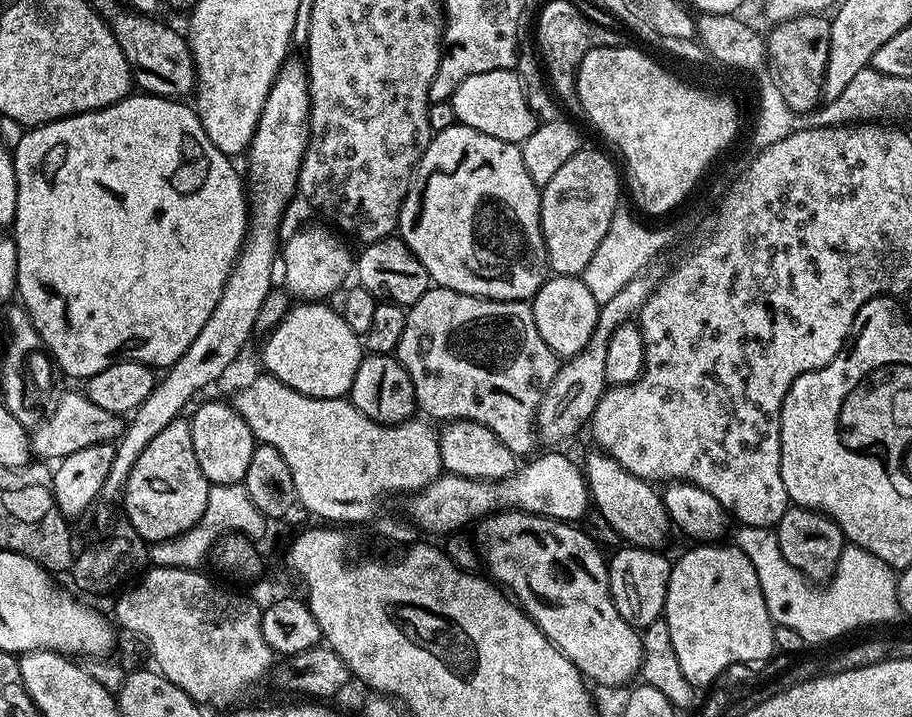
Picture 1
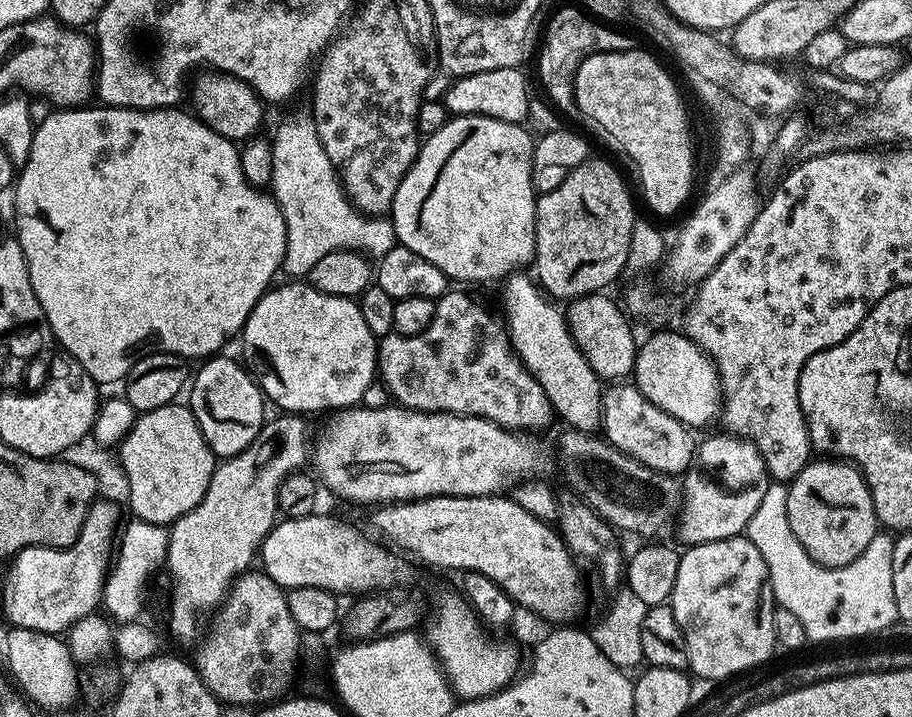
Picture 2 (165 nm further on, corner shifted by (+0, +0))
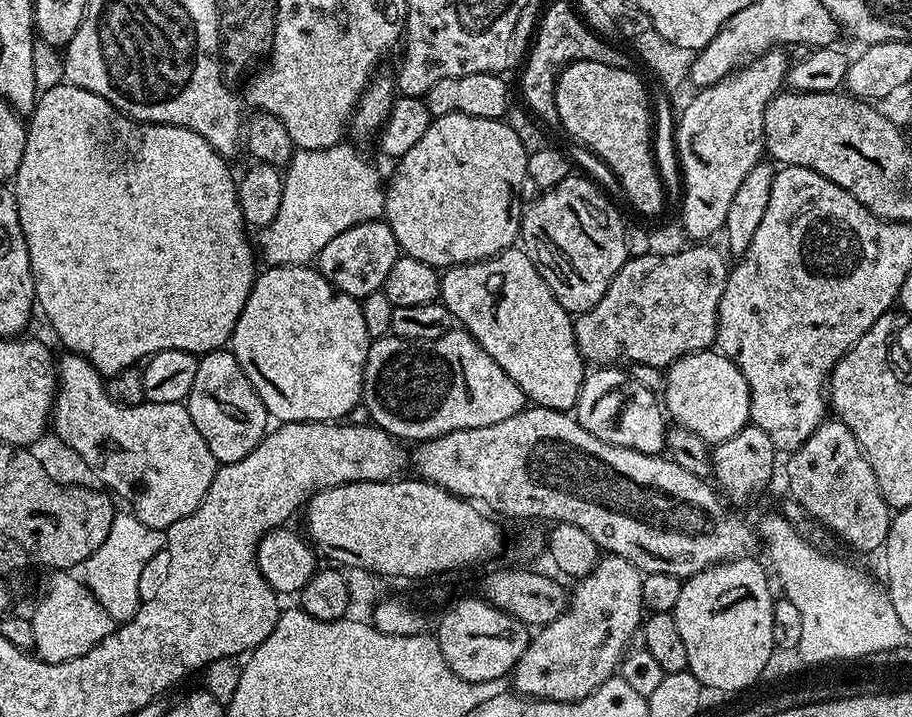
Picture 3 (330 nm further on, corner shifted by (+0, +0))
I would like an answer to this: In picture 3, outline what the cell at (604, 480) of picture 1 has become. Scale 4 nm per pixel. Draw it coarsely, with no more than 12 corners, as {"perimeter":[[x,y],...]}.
{"perimeter":[[519,247],[439,299],[533,405],[575,409],[573,317]]}

